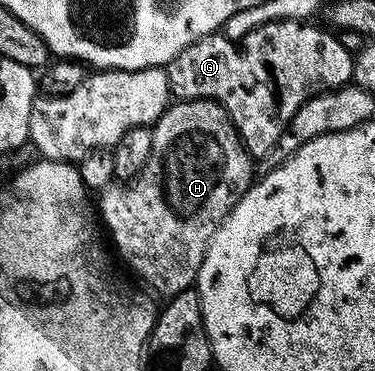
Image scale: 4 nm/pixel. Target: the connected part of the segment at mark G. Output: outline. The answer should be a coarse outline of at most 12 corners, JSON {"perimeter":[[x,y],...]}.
{"perimeter":[[274,20],[203,36],[165,66],[216,100],[252,157],[309,98],[350,84],[334,31]]}

